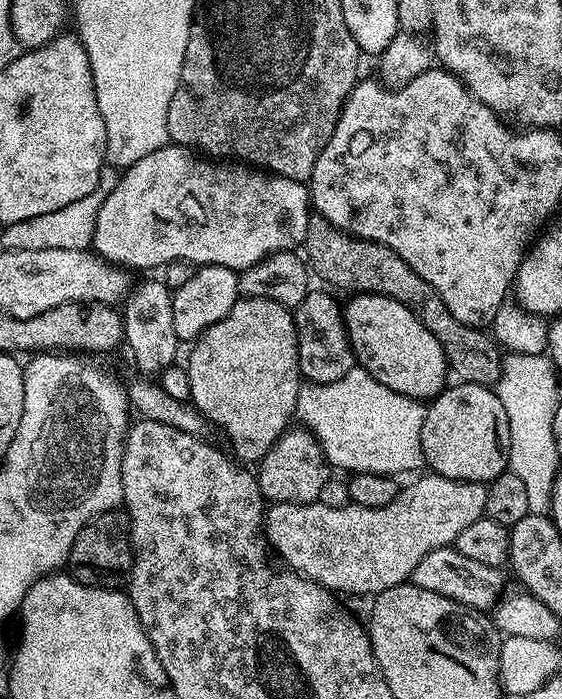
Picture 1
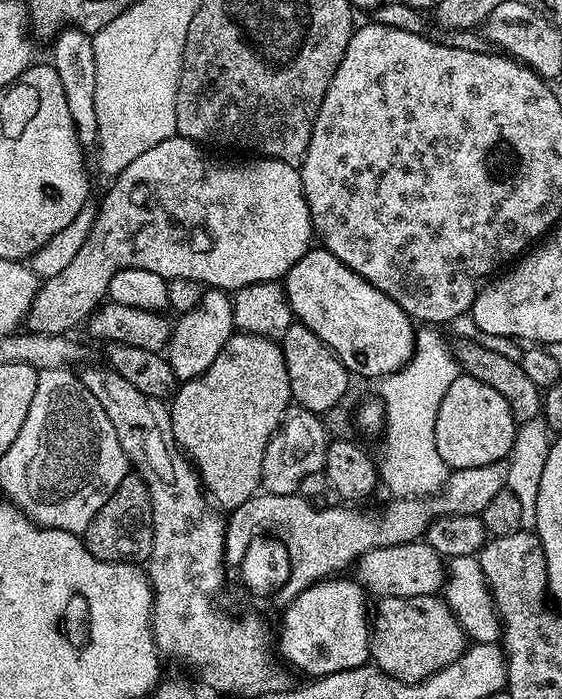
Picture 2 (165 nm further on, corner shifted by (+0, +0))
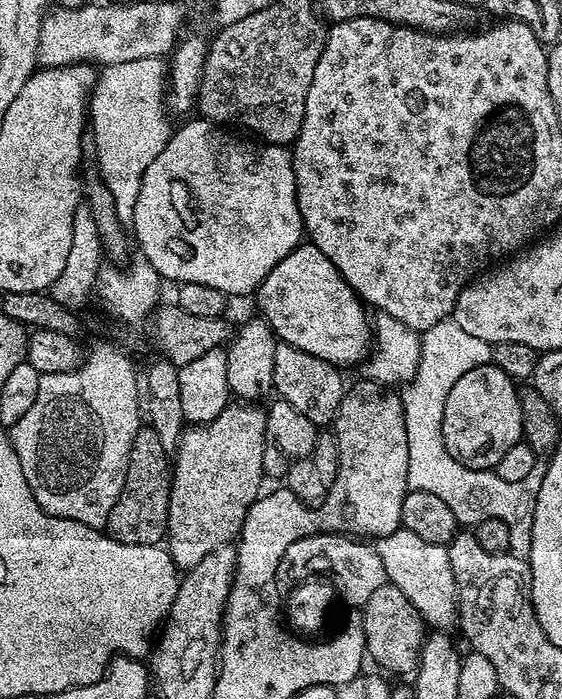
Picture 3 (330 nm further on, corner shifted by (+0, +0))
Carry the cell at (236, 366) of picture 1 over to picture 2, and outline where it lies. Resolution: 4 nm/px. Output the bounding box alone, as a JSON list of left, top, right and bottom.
[170,331,292,510]

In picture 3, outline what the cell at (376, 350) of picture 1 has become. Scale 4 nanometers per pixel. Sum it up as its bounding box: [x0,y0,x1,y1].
[254,242,374,366]

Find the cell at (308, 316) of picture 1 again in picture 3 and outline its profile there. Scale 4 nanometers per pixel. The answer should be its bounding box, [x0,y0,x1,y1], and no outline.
[272,343,346,426]

